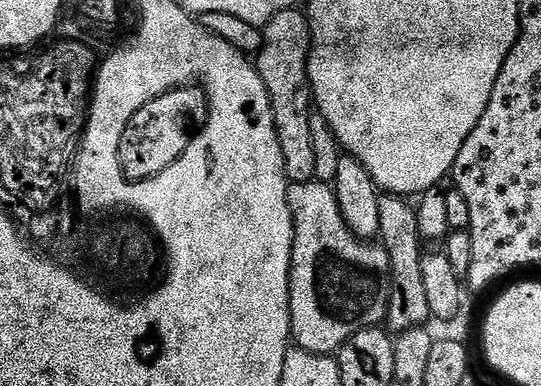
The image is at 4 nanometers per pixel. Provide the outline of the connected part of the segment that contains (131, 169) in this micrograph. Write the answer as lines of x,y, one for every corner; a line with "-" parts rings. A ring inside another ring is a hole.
198,87
168,91
144,105
127,123
119,146
119,163
125,179
129,182
152,179
180,159
197,125
207,122
208,106
206,94

